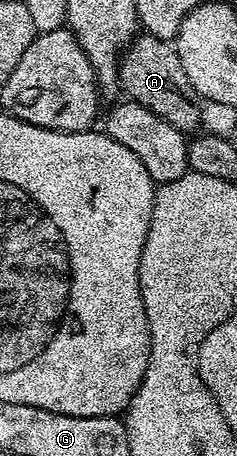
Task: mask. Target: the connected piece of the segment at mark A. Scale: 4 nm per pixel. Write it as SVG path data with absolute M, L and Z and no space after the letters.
M140 33L121 54L119 90L124 90L131 102L150 109L150 113L162 117L162 121L174 125L179 131L196 133L202 127L202 107L193 92L186 89L187 82L186 69L182 69L182 61L169 40Z

